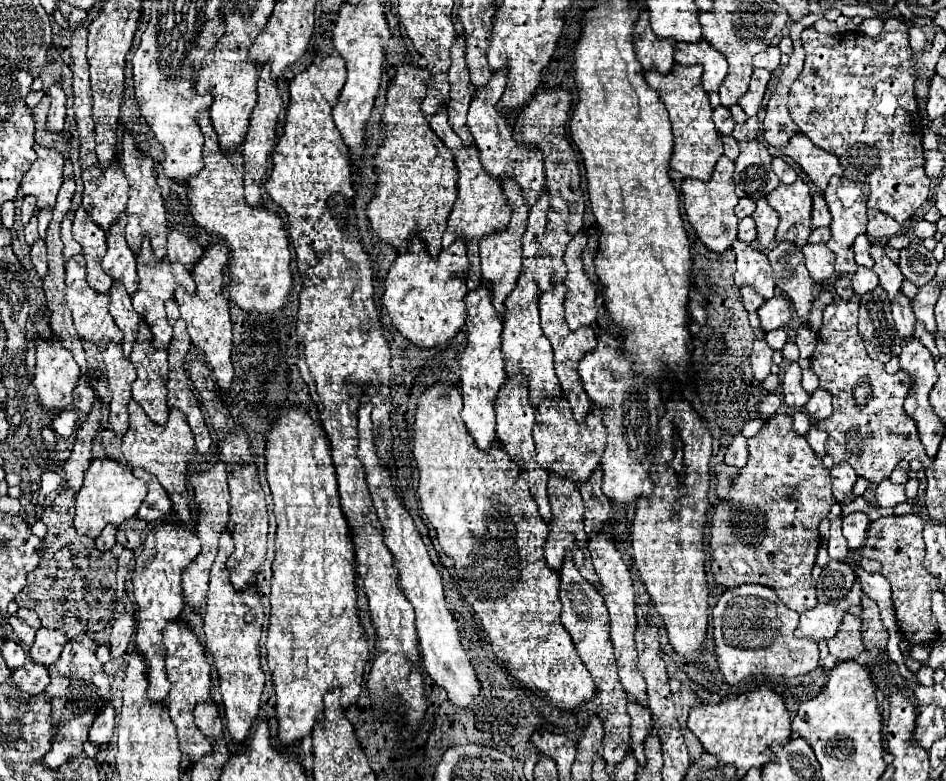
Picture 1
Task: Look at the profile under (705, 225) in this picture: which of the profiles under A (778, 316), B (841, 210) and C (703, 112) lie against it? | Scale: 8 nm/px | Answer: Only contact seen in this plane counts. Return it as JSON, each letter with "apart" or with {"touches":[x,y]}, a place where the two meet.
{"A":"apart","B":"apart","C":{"touches":[711,173]}}

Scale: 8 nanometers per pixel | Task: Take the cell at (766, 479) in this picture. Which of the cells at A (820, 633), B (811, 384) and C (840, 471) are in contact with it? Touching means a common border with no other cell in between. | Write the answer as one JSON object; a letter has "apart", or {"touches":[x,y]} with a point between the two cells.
{"A":{"touches":[809,609]},"B":"apart","C":{"touches":[832,486]}}

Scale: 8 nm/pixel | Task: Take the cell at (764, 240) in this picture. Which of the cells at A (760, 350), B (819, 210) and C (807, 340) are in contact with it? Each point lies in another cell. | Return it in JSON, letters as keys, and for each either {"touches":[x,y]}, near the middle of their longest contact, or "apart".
{"A":"apart","B":"apart","C":"apart"}

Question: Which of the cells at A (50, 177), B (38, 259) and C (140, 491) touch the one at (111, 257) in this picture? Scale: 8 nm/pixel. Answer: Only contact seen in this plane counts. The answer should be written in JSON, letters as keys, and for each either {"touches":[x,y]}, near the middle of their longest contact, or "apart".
{"A":"apart","B":"apart","C":"apart"}

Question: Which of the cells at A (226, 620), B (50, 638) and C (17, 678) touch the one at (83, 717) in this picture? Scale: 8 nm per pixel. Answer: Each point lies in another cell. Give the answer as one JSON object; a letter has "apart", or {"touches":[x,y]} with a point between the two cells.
{"A":"apart","B":{"touches":[59,655]},"C":{"touches":[49,679]}}

